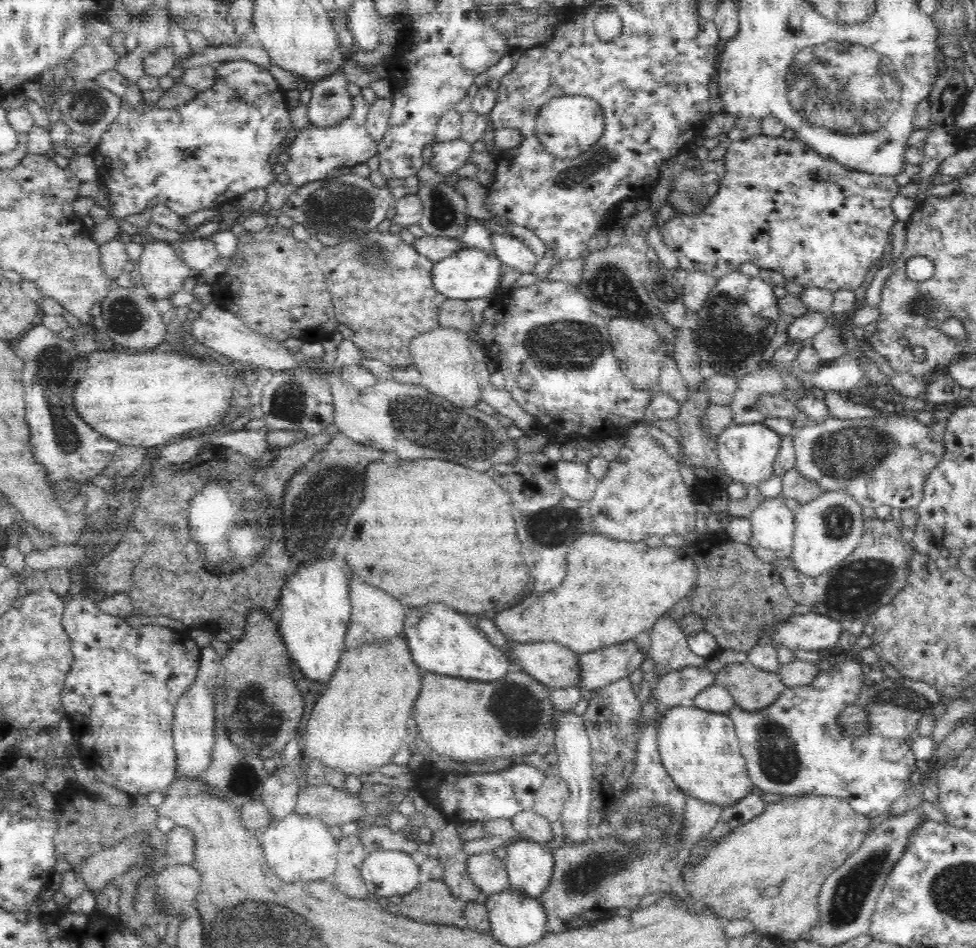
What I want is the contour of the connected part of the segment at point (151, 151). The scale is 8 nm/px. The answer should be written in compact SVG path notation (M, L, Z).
M248 60L224 61L219 63L215 69L217 77L210 88L207 88L206 91L199 91L193 100L170 109L162 109L154 104L146 105L146 103L142 103L142 91L138 89L138 85L122 76L115 68L104 70L102 74L96 76L95 81L102 88L108 89L120 97L120 112L118 116L109 124L100 141L88 149L92 159L94 159L94 163L96 163L97 180L106 189L106 194L110 201L108 210L111 217L123 219L129 215L140 214L144 209L154 208L158 204L166 206L180 218L188 217L202 209L227 209L229 204L236 198L246 194L246 192L260 188L265 189L273 181L276 181L277 175L272 171L270 154L272 154L274 148L280 146L286 134L293 130L292 122L289 119L291 110L288 108L288 103L286 103L284 89L276 83L274 76L270 74L268 69Z

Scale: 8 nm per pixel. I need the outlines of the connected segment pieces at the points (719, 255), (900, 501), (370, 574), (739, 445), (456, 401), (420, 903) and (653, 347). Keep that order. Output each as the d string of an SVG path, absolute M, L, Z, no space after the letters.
M761 134L739 141L730 141L722 163L726 174L720 182L716 196L710 200L710 204L704 207L700 214L677 214L668 222L659 222L658 233L660 233L664 245L669 246L669 249L676 255L676 259L679 260L680 270L683 269L688 273L698 270L719 279L726 274L739 271L739 266L748 262L759 267L763 273L778 271L784 278L792 280L798 286L825 288L833 294L838 290L856 290L864 282L873 262L882 258L882 252L884 246L888 243L891 228L897 222L891 206L892 200L900 195L900 186L896 184L895 176L860 172L843 164L838 164L835 160L826 160L820 154L816 154L814 149L808 148L808 145L804 144L803 141L786 139L783 135L772 137Z
M895 413L850 420L828 417L822 423L813 426L801 423L791 434L796 453L795 467L800 474L822 486L824 490L848 492L850 496L858 498L860 506L874 509L883 504L900 510L918 506L928 474L940 464L944 456L943 441L934 442L930 438L930 425L920 423L914 417L900 417Z
M406 459L398 464L398 468L384 462L368 466L364 498L352 512L342 537L345 559L358 580L387 592L404 606L423 607L430 602L444 602L460 612L480 616L506 608L520 592L532 586L528 566L520 556L511 500L492 477L440 459Z
M762 422L731 424L717 436L717 453L724 472L732 481L744 487L757 487L774 475L774 461L778 454L782 435L764 426Z
M442 326L429 331L410 340L409 353L422 376L422 386L426 386L432 394L446 398L456 407L475 407L482 398L481 388L478 388L478 382L474 380L476 360L469 348L470 337L465 331Z
M442 880L420 882L415 890L402 896L404 916L438 925L454 924L455 919L463 917L466 905L466 901L454 898Z
M614 317L607 320L607 332L616 359L620 361L624 375L630 378L630 383L640 389L650 389L650 385L657 382L662 364L666 360L655 330L639 320Z

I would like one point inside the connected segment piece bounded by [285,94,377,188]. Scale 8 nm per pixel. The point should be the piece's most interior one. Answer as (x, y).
(316, 151)

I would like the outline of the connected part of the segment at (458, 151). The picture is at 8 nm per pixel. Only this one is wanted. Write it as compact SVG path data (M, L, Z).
M461 138L444 142L434 140L431 149L430 165L443 176L456 172L465 162L468 162L473 152L471 143Z

